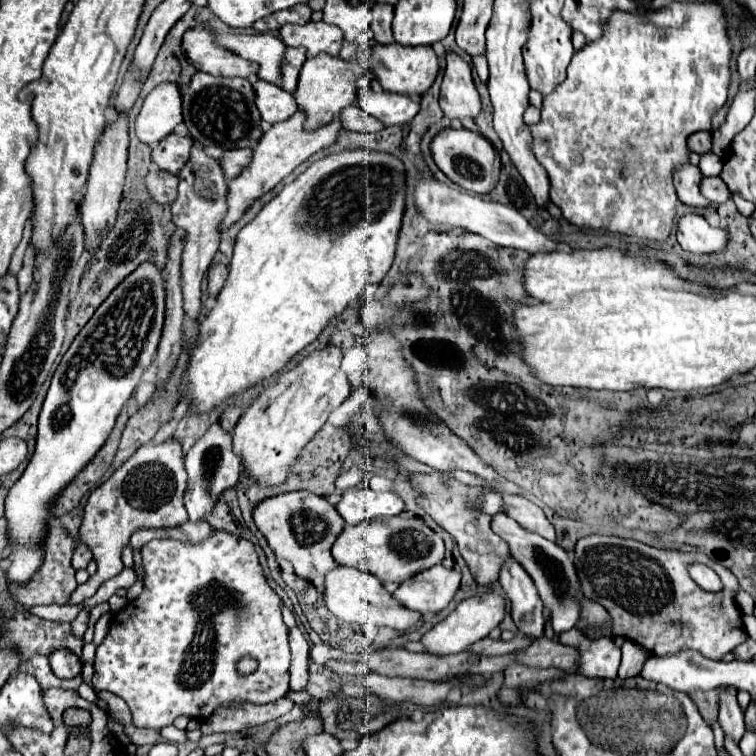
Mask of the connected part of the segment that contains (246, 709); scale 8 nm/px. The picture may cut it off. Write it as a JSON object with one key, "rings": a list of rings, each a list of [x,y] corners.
{"rings":[[[281,697],[265,705],[241,705],[233,709],[223,709],[201,723],[201,733],[213,735],[219,731],[245,731],[249,727],[257,727],[285,715],[293,709],[293,705],[295,703],[291,697]]]}

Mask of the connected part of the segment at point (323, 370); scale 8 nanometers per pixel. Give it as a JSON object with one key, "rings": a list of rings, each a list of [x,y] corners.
{"rings":[[[339,347],[307,355],[297,367],[281,373],[277,383],[263,389],[255,403],[245,409],[233,429],[233,449],[243,461],[243,473],[259,487],[285,483],[301,449],[323,427],[329,413],[349,397],[351,385],[341,371],[341,359],[343,353]]]}

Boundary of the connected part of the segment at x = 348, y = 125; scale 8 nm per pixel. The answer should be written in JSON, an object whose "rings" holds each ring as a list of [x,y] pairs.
{"rings":[[[349,105],[341,111],[339,115],[341,123],[343,123],[343,129],[349,129],[349,131],[365,131],[365,133],[377,133],[381,131],[385,125],[381,121],[375,121],[375,117],[371,117],[369,113],[363,113],[363,109],[355,107],[355,105]]]}

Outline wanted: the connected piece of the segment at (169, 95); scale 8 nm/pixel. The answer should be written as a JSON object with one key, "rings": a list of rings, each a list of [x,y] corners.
{"rings":[[[159,83],[143,101],[135,133],[143,143],[155,145],[183,121],[181,91],[175,83]]]}

